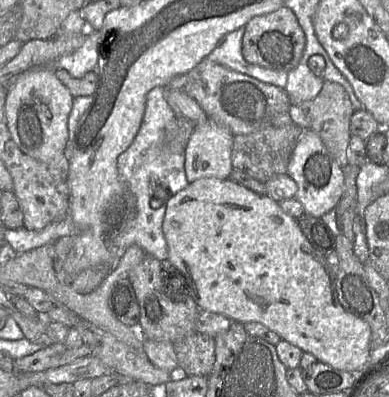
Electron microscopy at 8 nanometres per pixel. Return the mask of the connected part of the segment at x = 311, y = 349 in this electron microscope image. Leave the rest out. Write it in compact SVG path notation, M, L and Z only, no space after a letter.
M214 177L200 178L168 199L167 210L163 221L163 232L168 246L168 260L184 275L190 287L190 295L201 310L211 311L227 316L232 321L245 324L259 322L276 332L281 339L299 347L316 357L319 362L331 367L360 373L369 364L371 329L367 322L348 313L340 304L335 288L333 274L325 256L317 252L301 232L296 219L287 215L280 204L268 195L259 195L239 183Z

